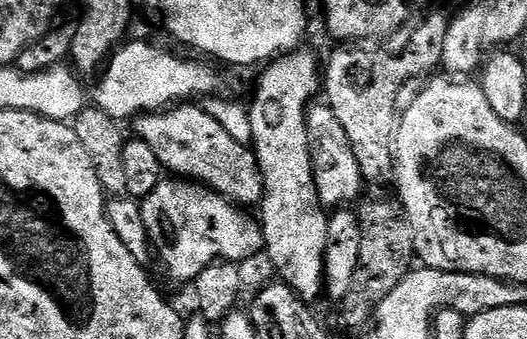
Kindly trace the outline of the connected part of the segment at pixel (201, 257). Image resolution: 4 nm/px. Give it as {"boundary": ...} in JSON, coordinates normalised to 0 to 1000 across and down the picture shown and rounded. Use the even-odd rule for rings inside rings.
{"boundary":[[[309,531],[268,596],[271,661],[283,723],[306,758],[328,832],[364,835],[385,791],[406,773],[465,779],[499,737],[495,658],[478,628],[452,614],[406,560],[383,555],[359,531]]]}

